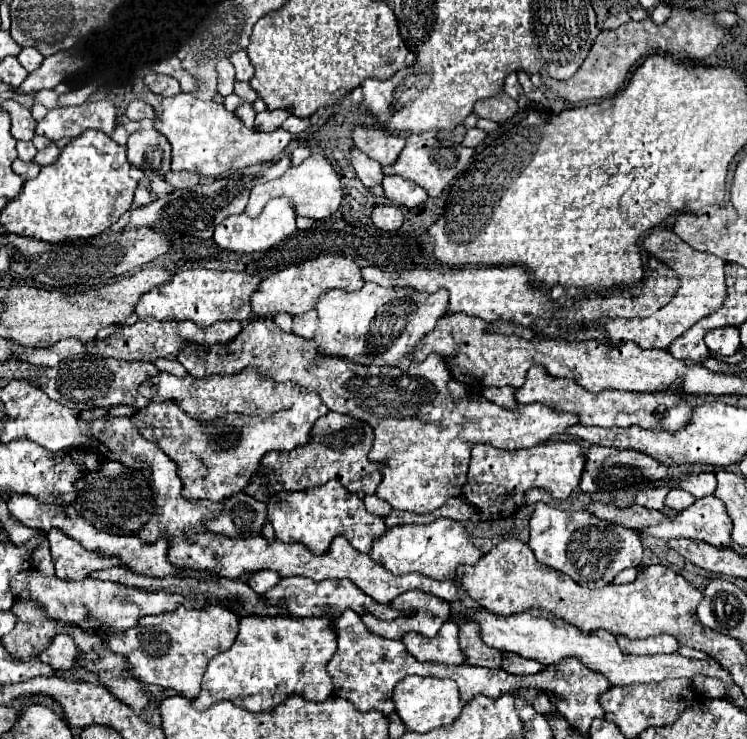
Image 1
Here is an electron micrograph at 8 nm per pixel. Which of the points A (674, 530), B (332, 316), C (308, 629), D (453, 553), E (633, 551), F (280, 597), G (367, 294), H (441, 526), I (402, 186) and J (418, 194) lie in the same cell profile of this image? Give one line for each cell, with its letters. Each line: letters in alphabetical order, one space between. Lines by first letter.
A
B G
C
D H
E
F
I J

